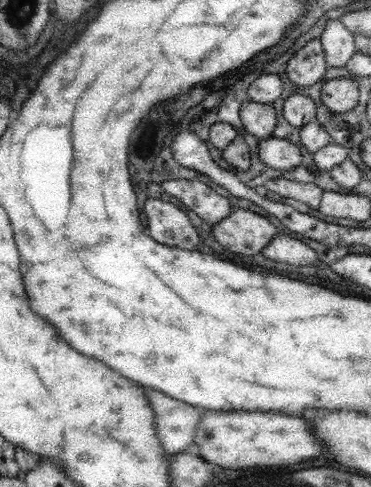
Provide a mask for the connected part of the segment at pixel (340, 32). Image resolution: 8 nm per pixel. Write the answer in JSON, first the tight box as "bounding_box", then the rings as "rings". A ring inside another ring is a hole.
{"bounding_box":[319,19,355,67],"rings":[[[336,19],[326,23],[319,42],[327,67],[344,67],[348,59],[355,53],[353,36]]]}

